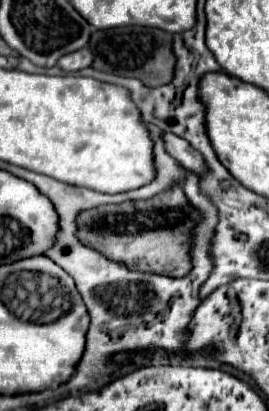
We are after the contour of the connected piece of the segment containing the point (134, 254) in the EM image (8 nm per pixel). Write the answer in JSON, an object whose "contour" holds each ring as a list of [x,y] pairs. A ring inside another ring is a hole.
{"contour":[[[172,185],[150,199],[100,205],[80,211],[76,217],[76,235],[82,245],[102,253],[110,261],[126,263],[126,267],[134,271],[184,277],[192,269],[188,243],[198,219],[198,209],[188,203],[178,185]]]}

